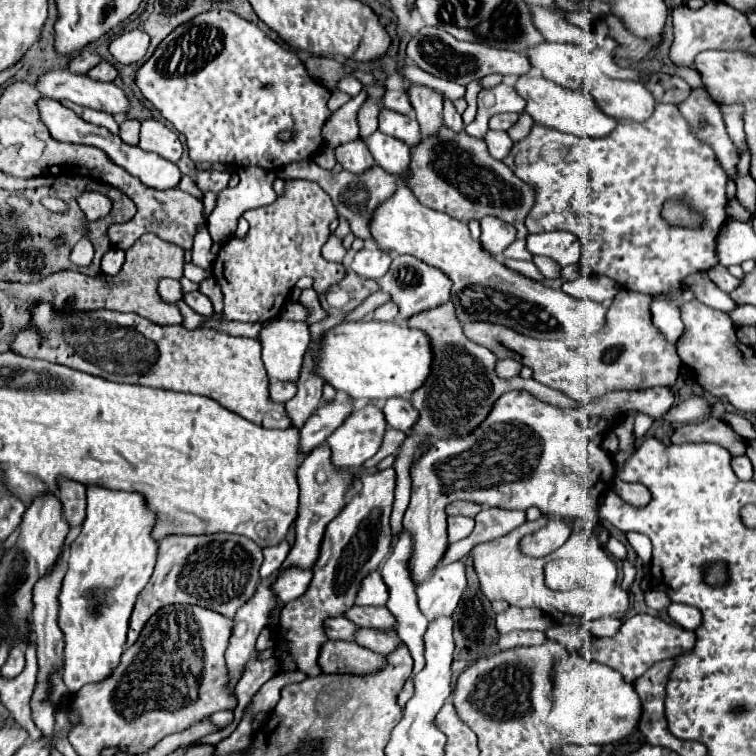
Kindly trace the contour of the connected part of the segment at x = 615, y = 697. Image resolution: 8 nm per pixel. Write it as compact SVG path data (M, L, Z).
M569 654L551 668L553 708L547 726L557 730L567 744L609 744L629 736L641 716L641 702L633 684L623 682L619 672L609 670L599 662L587 662L581 654Z

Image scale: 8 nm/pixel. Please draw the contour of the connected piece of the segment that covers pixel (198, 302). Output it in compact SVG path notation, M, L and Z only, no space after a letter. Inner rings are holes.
M197 290L197 292L191 292L191 294L185 294L183 298L185 298L185 302L187 302L197 314L201 314L201 316L205 316L205 318L211 318L211 316L215 314L215 312L213 312L213 306L211 306L211 300L207 300L205 294L201 294L199 290Z

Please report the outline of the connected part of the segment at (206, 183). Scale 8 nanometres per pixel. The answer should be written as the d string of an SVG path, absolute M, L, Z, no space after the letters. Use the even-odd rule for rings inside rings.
M199 170L193 176L195 184L199 184L199 188L203 192L221 192L227 182L229 182L229 172L217 172L217 170Z

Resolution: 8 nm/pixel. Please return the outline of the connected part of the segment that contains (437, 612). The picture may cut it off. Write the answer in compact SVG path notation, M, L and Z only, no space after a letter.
M461 560L439 566L437 574L433 572L425 584L417 586L419 610L429 622L441 616L451 616L457 608L465 584L465 564Z

